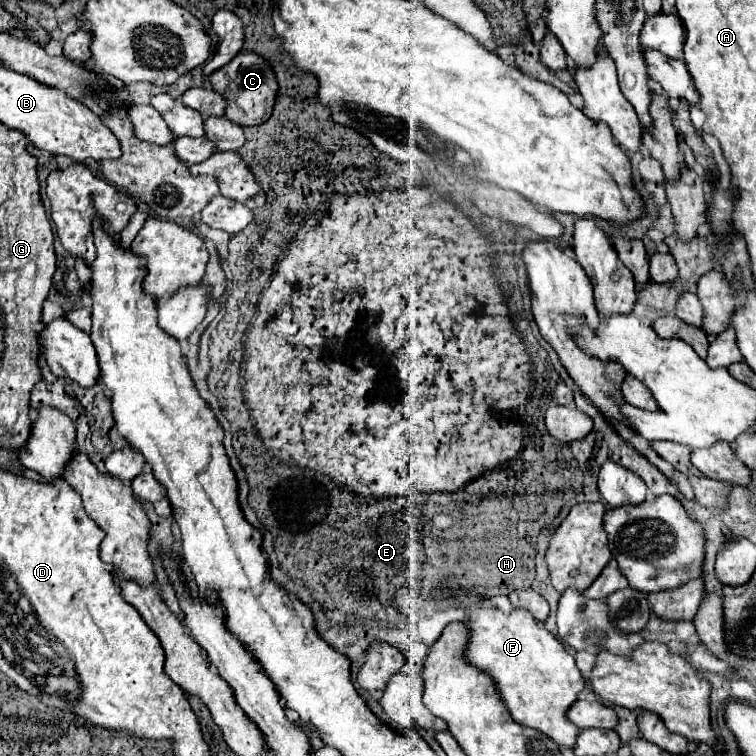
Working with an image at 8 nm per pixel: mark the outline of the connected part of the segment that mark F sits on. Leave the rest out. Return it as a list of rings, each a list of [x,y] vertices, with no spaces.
[[[460,590],[458,598],[458,606],[468,608],[470,612],[470,640],[466,648],[468,662],[482,668],[494,678],[504,704],[518,724],[540,730],[542,734],[552,738],[560,746],[560,750],[572,750],[580,728],[568,722],[566,710],[584,690],[584,678],[574,658],[544,628],[544,624],[540,626],[532,618],[528,610],[516,608],[510,616],[506,616],[496,608],[482,608],[482,598],[474,592],[468,594]]]

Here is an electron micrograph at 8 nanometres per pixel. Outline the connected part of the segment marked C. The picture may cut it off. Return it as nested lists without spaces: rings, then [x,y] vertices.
[[[240,52],[236,58],[232,58],[226,66],[212,72],[208,76],[208,82],[212,88],[228,100],[226,116],[240,126],[256,126],[270,118],[274,102],[276,102],[276,76],[274,68],[268,64],[266,58],[260,58],[252,52]]]

